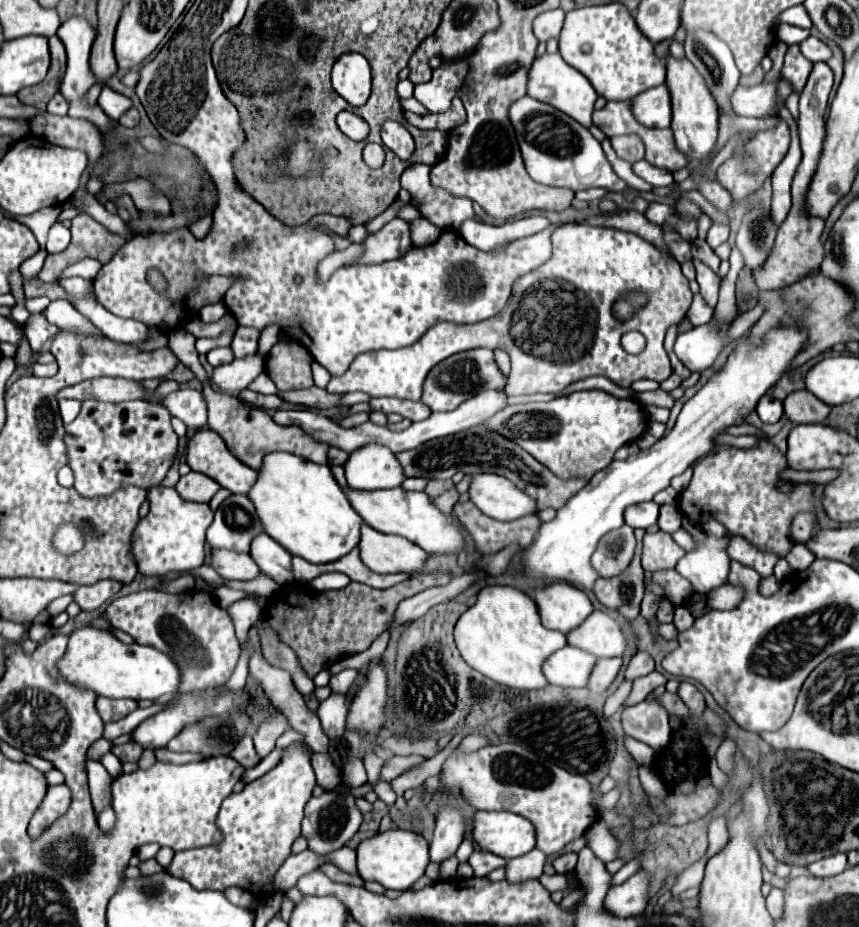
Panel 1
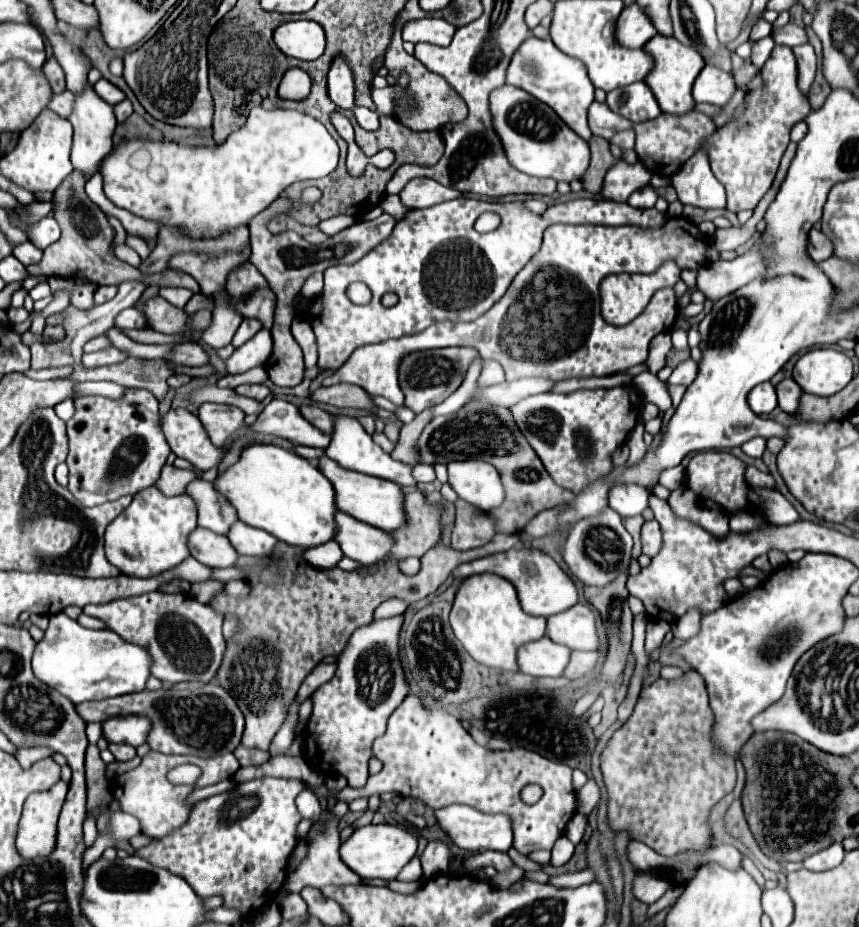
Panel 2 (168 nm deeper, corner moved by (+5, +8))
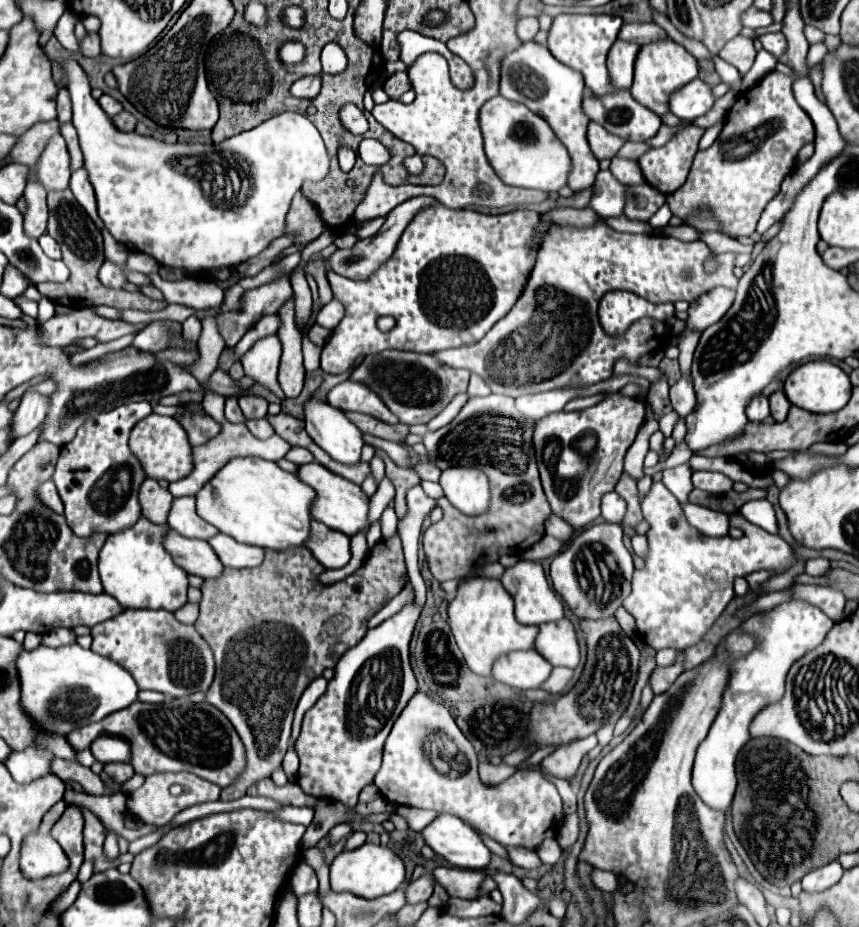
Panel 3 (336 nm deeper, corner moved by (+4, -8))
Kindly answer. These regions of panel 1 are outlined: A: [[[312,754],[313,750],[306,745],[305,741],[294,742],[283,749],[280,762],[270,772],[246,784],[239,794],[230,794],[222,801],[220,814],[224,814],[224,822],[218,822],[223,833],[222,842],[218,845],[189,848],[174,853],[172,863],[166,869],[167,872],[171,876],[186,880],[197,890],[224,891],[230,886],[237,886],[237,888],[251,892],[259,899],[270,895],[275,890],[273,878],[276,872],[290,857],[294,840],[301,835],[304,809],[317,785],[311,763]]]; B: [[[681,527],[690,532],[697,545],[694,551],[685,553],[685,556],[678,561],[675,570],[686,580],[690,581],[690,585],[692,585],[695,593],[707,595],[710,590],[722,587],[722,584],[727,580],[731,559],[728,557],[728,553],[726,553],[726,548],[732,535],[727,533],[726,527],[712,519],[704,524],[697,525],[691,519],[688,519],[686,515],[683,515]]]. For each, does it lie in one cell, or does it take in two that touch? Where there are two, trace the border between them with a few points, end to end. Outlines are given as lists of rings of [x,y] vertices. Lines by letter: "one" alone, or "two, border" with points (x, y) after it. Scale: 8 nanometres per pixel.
A: one
B: one

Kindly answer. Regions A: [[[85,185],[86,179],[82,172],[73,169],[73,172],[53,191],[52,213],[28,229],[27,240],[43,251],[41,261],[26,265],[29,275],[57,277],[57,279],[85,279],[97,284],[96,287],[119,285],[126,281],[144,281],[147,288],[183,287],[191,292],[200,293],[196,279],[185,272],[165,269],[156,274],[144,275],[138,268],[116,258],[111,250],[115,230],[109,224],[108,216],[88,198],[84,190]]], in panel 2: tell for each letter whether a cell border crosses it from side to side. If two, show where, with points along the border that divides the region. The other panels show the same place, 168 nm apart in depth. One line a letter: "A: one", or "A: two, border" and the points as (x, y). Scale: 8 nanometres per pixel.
A: two, border (51, 214), (60, 229), (60, 236), (42, 250)

